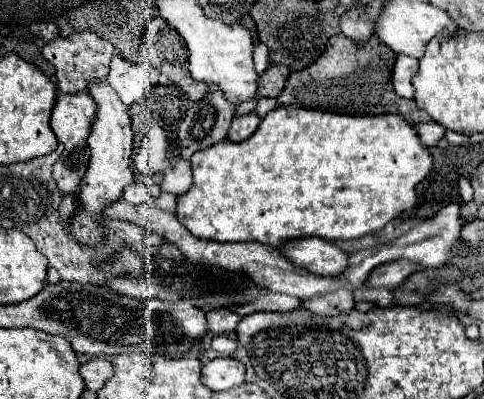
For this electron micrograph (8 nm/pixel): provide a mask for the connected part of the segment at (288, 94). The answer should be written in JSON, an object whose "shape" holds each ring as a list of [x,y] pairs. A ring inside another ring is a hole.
{"shape":[[[336,35],[328,41],[326,51],[320,55],[316,63],[302,71],[290,73],[282,93],[276,97],[276,105],[300,105],[306,109],[320,109],[320,111],[334,111],[334,113],[346,113],[346,115],[380,115],[380,113],[400,113],[404,115],[410,123],[422,123],[430,121],[430,117],[418,109],[418,105],[410,99],[402,99],[398,103],[398,95],[392,89],[392,63],[396,59],[396,53],[380,43],[376,37],[370,37],[368,43],[352,43],[344,35]]]}

